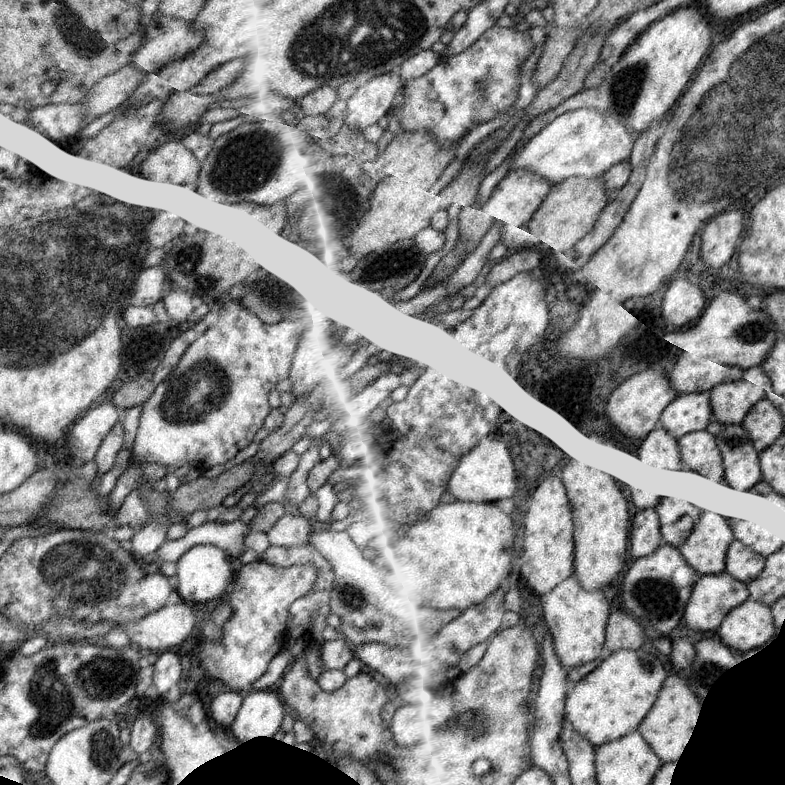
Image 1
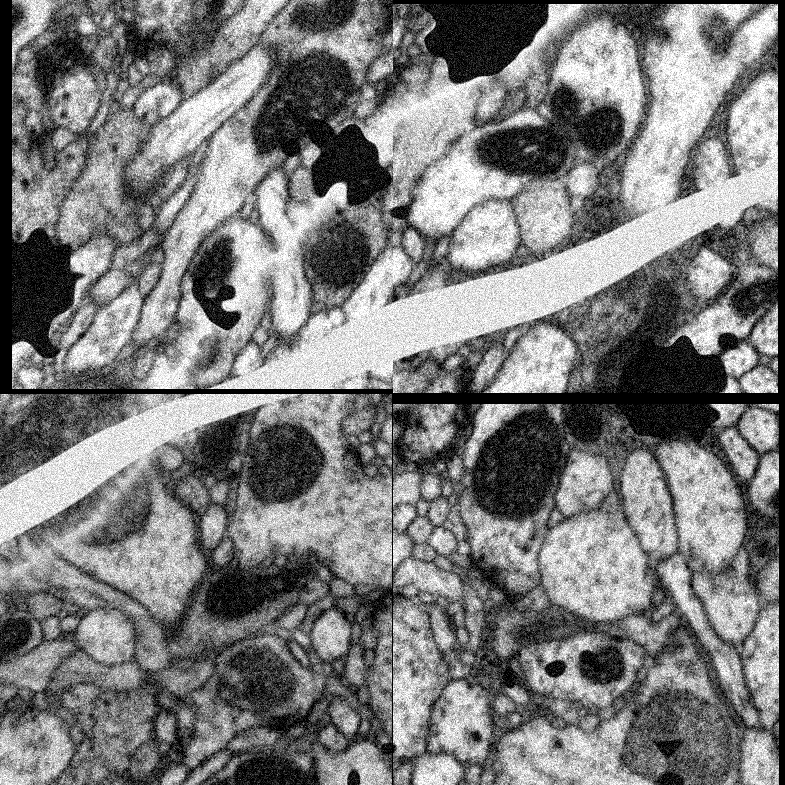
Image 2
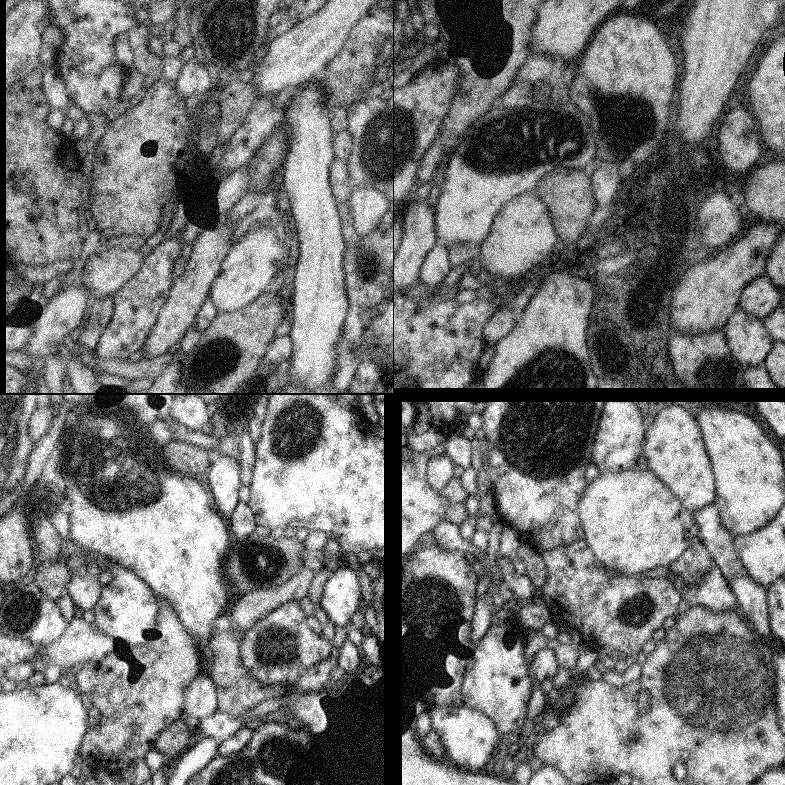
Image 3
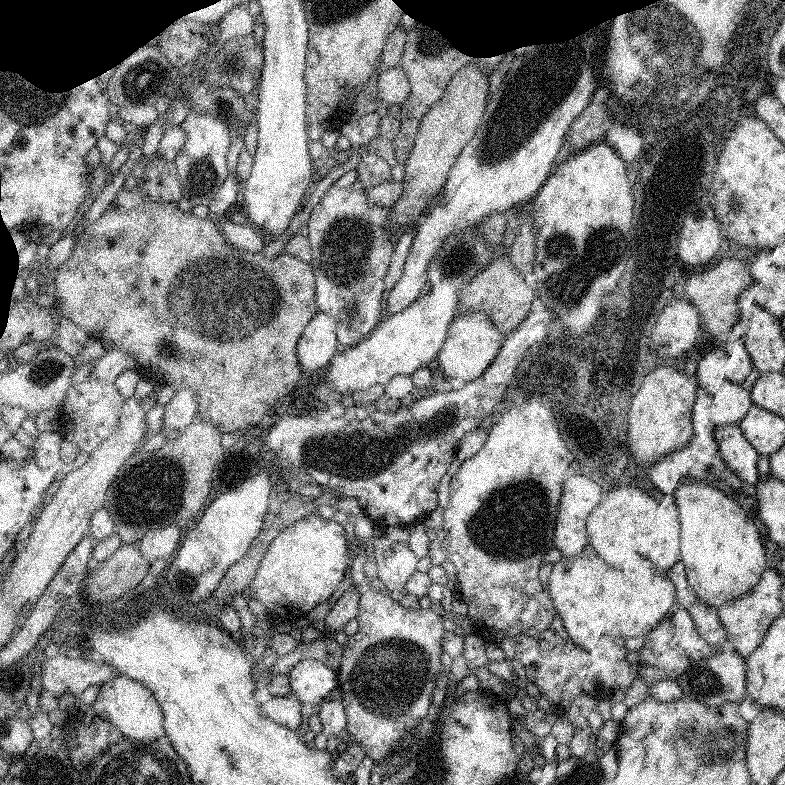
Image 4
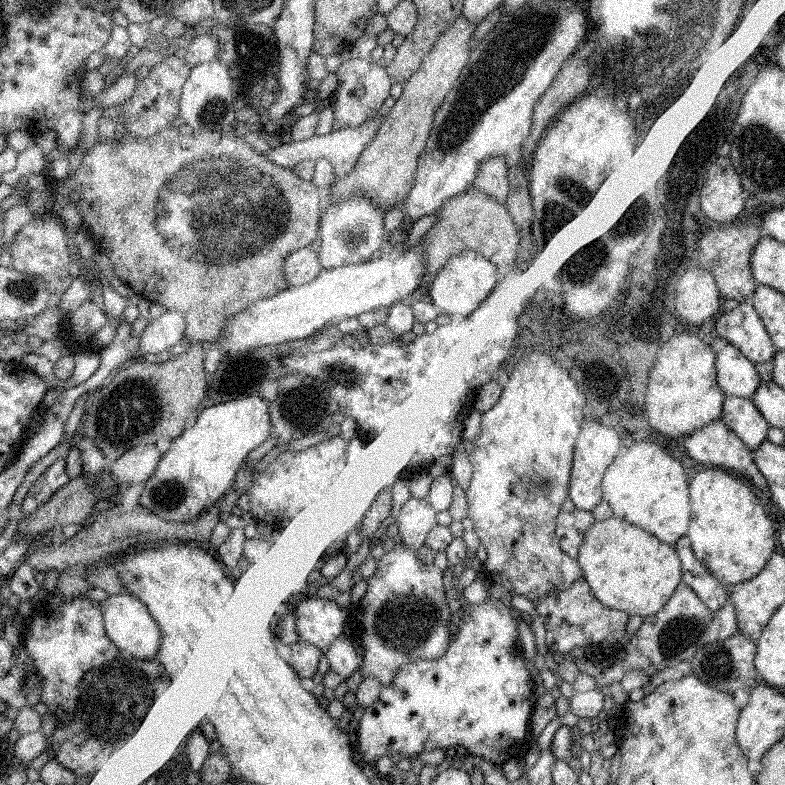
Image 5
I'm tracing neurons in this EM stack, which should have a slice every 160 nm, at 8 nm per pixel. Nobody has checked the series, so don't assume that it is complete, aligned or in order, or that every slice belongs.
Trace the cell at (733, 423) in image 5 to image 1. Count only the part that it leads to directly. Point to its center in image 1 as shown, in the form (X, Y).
(645, 538)

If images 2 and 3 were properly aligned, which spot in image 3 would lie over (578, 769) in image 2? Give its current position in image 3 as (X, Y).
(611, 716)

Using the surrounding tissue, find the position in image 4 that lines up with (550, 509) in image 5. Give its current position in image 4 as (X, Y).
(530, 553)

